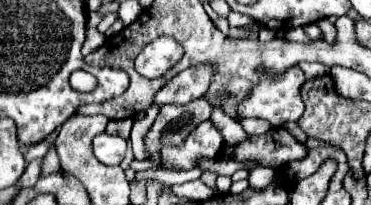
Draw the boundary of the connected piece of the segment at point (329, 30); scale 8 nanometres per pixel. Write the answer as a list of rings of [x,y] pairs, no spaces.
[[[323,18],[320,20],[321,21],[319,21],[318,25],[322,31],[324,40],[328,43],[333,43],[333,41],[335,41],[335,37],[337,34],[335,25],[328,21],[328,18]]]

